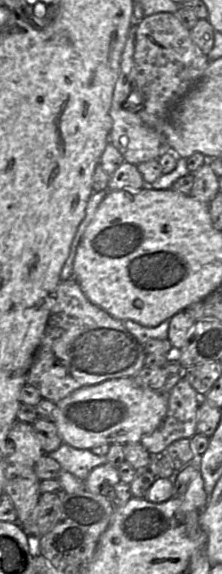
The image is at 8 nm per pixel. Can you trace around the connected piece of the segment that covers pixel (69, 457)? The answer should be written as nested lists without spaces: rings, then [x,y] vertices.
[[[65,443],[47,455],[55,459],[64,471],[70,472],[82,481],[93,468],[108,462],[106,456],[96,455],[89,449],[79,449]]]

